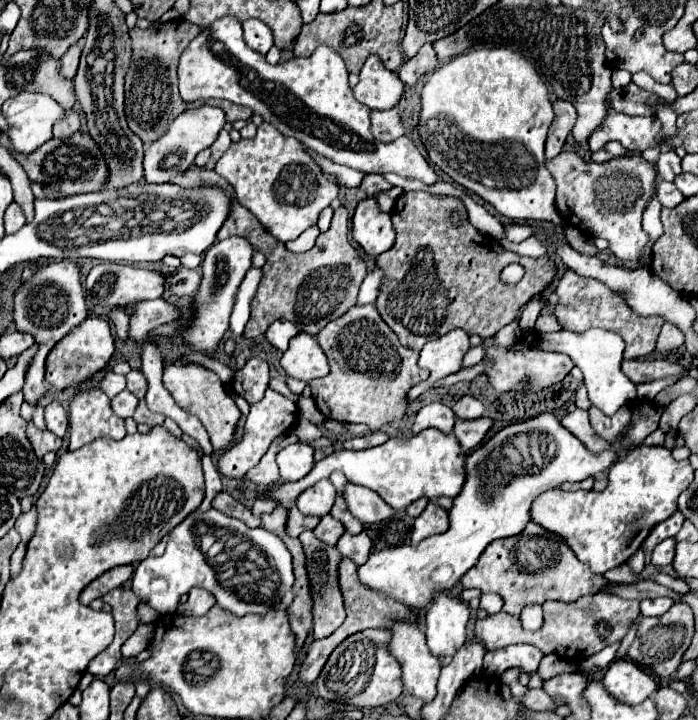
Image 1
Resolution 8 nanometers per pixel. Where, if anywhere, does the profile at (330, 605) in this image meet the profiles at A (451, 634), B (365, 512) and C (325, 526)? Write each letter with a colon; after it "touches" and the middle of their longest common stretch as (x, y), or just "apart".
A: apart
B: apart
C: touches (321, 539)

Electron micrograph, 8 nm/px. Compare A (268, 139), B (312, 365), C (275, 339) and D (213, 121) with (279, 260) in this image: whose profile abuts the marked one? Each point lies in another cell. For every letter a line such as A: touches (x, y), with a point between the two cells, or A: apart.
A: touches (247, 208)
B: touches (307, 333)
C: touches (285, 319)
D: touches (181, 173)

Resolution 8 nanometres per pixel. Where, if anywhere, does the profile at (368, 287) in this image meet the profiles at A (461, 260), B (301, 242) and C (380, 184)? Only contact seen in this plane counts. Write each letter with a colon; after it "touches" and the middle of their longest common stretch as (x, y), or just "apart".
A: touches (382, 283)
B: apart
C: apart

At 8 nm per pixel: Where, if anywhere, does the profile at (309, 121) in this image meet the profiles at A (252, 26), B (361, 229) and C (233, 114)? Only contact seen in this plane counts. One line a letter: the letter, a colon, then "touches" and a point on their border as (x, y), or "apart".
A: touches (247, 44)
B: apart
C: touches (236, 103)

